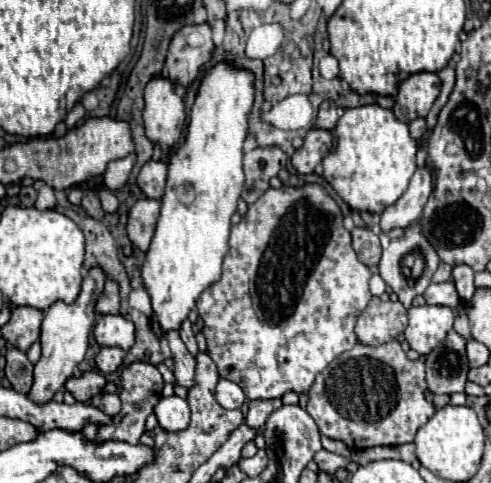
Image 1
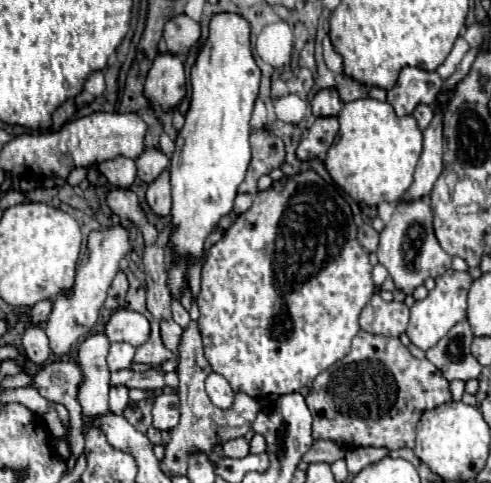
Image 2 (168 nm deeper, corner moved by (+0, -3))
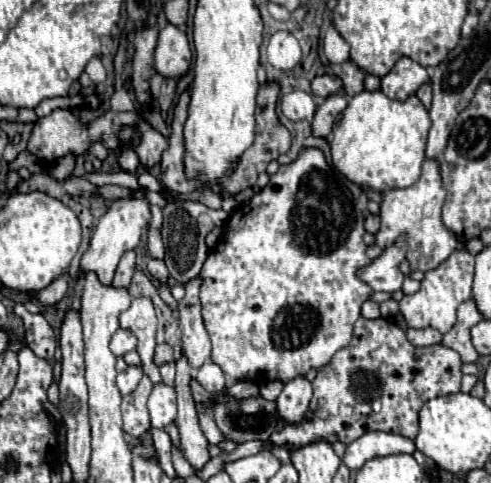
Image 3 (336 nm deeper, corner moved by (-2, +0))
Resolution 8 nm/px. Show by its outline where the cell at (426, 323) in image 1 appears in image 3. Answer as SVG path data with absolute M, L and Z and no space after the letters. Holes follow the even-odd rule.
M455 249L437 269L425 273L421 281L421 289L413 295L403 295L399 301L399 309L409 327L423 329L433 327L441 333L447 333L457 321L457 307L471 299L471 285L473 285L473 255L467 249Z

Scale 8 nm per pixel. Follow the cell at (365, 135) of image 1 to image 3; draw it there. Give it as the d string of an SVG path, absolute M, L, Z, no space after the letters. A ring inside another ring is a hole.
M361 91L349 101L331 133L333 165L353 183L367 185L381 193L413 185L425 161L429 129L429 111L415 95L397 101L381 91Z

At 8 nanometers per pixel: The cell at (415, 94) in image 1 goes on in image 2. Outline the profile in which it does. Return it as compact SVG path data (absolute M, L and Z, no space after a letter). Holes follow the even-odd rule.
M403 68L397 84L387 92L387 102L397 108L397 116L409 116L419 104L433 104L441 92L443 80L437 72L421 68Z

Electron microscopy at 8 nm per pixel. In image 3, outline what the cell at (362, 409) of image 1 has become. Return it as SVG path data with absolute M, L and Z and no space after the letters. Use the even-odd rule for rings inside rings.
M359 317L353 329L353 339L347 347L339 349L333 359L323 365L313 379L313 399L309 411L299 423L285 425L281 431L271 433L267 443L271 445L307 445L315 441L315 437L323 437L331 443L341 441L349 445L357 437L367 431L389 431L399 433L403 437L415 439L419 427L419 409L431 397L459 393L461 391L461 357L457 351L445 345L431 345L431 347L415 347L409 343L405 331L389 321L389 319L365 319Z

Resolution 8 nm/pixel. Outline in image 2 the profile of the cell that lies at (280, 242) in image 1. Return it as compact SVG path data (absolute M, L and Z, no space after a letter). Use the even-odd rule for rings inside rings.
M307 170L307 172L301 172L301 174L291 176L291 178L283 176L279 182L273 182L271 188L259 192L253 198L253 206L247 212L239 214L239 218L223 234L223 238L209 248L203 270L201 270L201 292L197 296L197 304L199 304L199 312L201 312L199 330L201 330L201 336L203 336L205 356L211 364L213 372L225 376L235 392L245 392L247 396L251 396L255 400L265 398L269 394L281 396L281 394L297 392L299 388L309 386L317 378L317 374L321 374L331 364L335 364L339 358L349 354L351 340L361 330L359 328L359 314L365 308L365 304L371 300L371 296L375 294L375 286L373 286L373 280L371 280L371 268L373 266L369 264L369 254L357 242L355 228L357 226L353 222L351 208L345 202L341 190L333 184L327 184L317 172Z

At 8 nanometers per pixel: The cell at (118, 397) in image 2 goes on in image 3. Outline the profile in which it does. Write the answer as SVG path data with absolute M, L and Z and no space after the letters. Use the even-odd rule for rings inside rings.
M129 365L125 371L117 373L117 387L121 391L121 395L127 395L131 391L135 391L135 387L139 385L141 377L143 377L143 367L141 365Z

